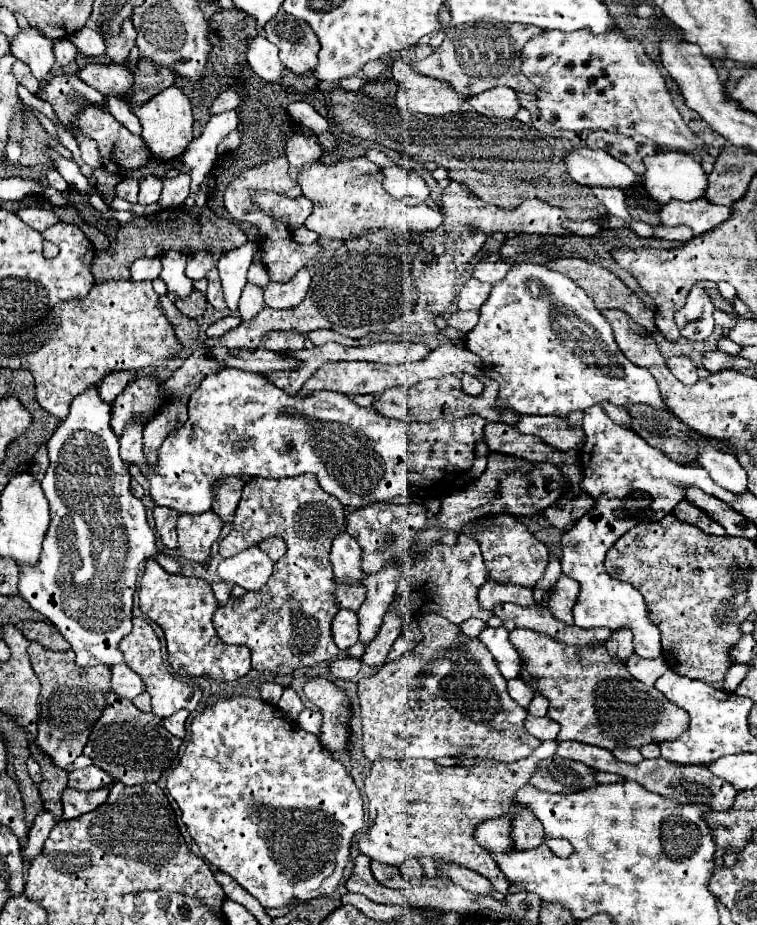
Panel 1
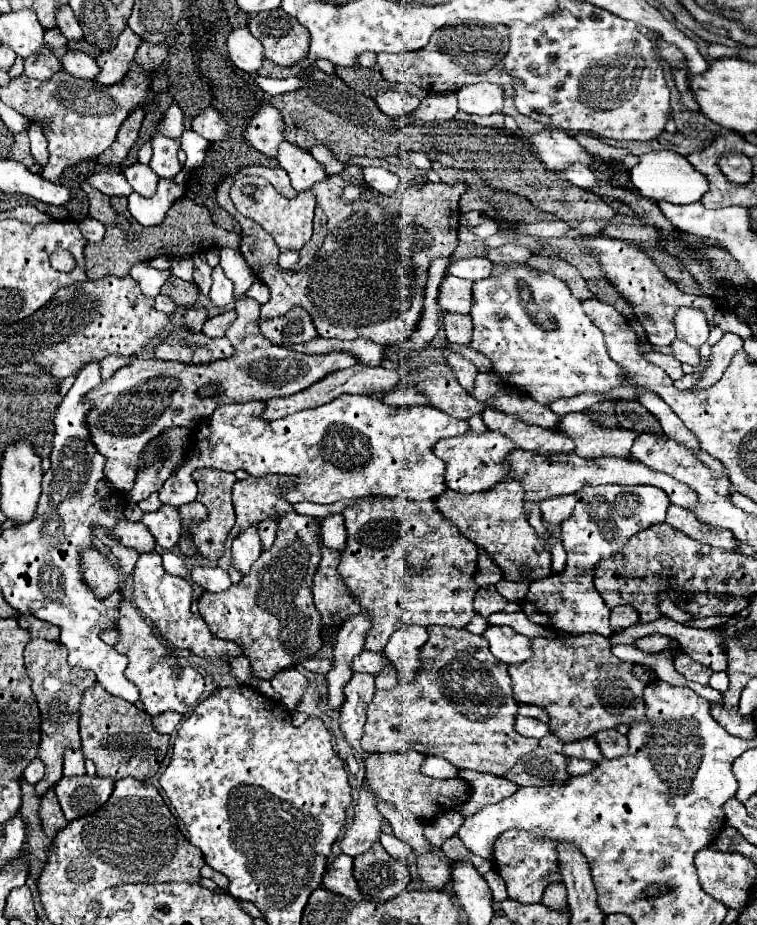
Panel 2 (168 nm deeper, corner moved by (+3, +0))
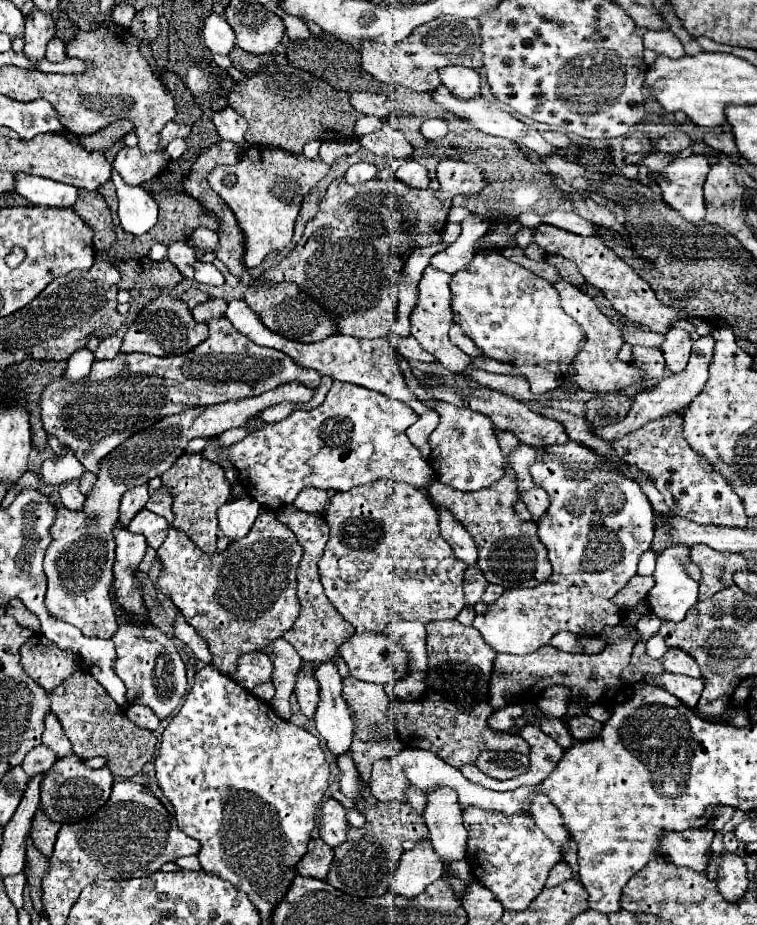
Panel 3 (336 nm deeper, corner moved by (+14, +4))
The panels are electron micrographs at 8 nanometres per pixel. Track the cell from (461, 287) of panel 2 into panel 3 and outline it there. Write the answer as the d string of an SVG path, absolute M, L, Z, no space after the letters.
M427 266L423 272L423 278L419 282L419 298L417 306L411 312L411 334L417 338L423 350L433 354L449 372L467 376L465 368L471 368L471 360L465 352L461 352L457 346L451 344L449 340L449 328L453 324L453 314L451 314L451 292L449 292L449 274L441 272L433 266Z

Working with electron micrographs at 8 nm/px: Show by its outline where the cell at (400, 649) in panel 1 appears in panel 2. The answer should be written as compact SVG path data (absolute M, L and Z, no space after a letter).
M390 660L388 666L380 672L380 676L376 676L376 688L392 688L392 686L396 686L396 666Z

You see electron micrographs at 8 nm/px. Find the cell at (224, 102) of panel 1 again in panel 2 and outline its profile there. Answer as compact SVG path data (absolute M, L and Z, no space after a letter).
M208 106L192 120L192 130L204 136L208 142L222 142L224 138L228 138L228 122L214 106Z

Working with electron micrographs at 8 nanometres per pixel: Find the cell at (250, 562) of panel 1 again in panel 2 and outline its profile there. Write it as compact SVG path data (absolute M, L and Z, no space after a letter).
M252 526L248 530L244 530L238 538L232 540L232 558L230 564L242 574L246 576L254 562L260 558L262 554L262 546L260 546L260 538L258 538L258 528Z

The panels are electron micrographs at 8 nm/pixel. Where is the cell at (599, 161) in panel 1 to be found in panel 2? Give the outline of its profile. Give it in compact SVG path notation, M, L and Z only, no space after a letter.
M540 132L532 136L532 144L540 156L540 160L558 174L564 174L570 166L582 164L592 168L598 158L586 152L576 138L568 136L566 132Z

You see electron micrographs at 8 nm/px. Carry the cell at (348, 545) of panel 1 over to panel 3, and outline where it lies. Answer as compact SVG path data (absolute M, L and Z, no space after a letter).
M303 488L301 494L295 498L295 506L305 510L305 512L311 512L311 514L321 514L325 510L329 502L329 496L325 490L319 490L319 488Z

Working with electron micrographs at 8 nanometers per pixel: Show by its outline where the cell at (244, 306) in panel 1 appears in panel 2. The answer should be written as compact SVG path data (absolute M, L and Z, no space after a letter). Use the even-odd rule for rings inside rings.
M248 294L234 298L236 304L236 314L238 318L234 320L234 324L228 328L226 338L232 342L236 356L232 360L220 360L220 362L212 362L212 364L180 364L180 362L160 362L160 360L134 360L132 364L120 368L110 380L102 382L100 386L96 386L90 394L88 400L92 400L92 412L88 414L88 428L92 428L92 440L98 448L98 452L102 452L104 456L108 456L106 462L106 478L114 484L114 488L118 492L130 492L136 480L136 466L138 466L138 456L142 452L142 448L156 436L160 434L164 428L170 426L196 426L202 420L208 418L208 414L212 412L212 408L216 408L216 402L220 400L232 400L232 402L248 402L248 400L270 400L276 396L292 396L304 388L308 388L310 384L314 384L316 380L324 378L328 372L334 370L342 370L342 368L350 368L354 364L358 364L360 360L344 350L338 352L328 352L328 354L300 354L294 352L286 346L276 346L270 344L268 340L264 340L260 336L258 330L258 316L260 316L260 304L256 300L252 300ZM208 382L222 382L224 394L220 400L208 398L208 400L200 400L196 396L196 390L202 384Z

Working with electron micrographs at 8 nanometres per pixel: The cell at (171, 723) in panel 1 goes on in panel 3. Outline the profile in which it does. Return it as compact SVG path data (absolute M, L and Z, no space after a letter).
M131 704L125 708L125 714L131 722L135 722L137 726L141 728L147 728L147 730L155 730L159 726L159 718L153 714L151 708L147 706L137 706L137 704Z

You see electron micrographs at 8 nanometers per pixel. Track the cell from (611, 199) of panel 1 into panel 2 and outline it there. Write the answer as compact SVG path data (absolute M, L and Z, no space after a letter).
M576 164L572 172L566 172L566 180L584 190L594 190L600 184L600 178L590 168L580 168L580 164Z

